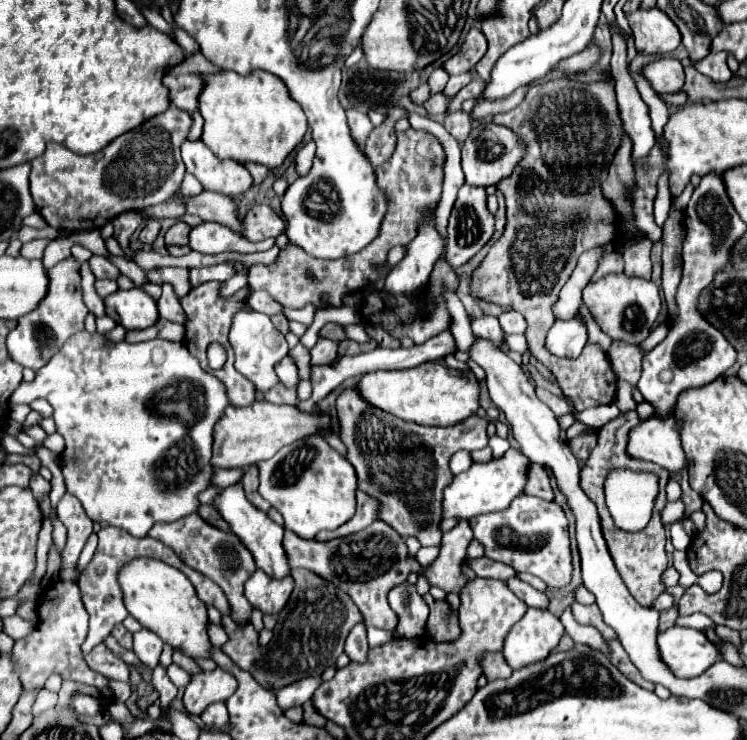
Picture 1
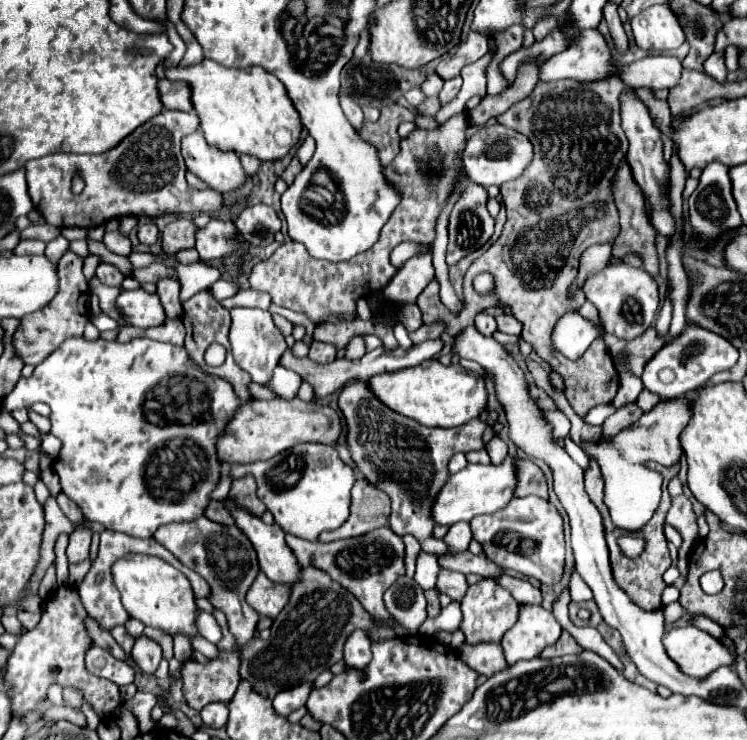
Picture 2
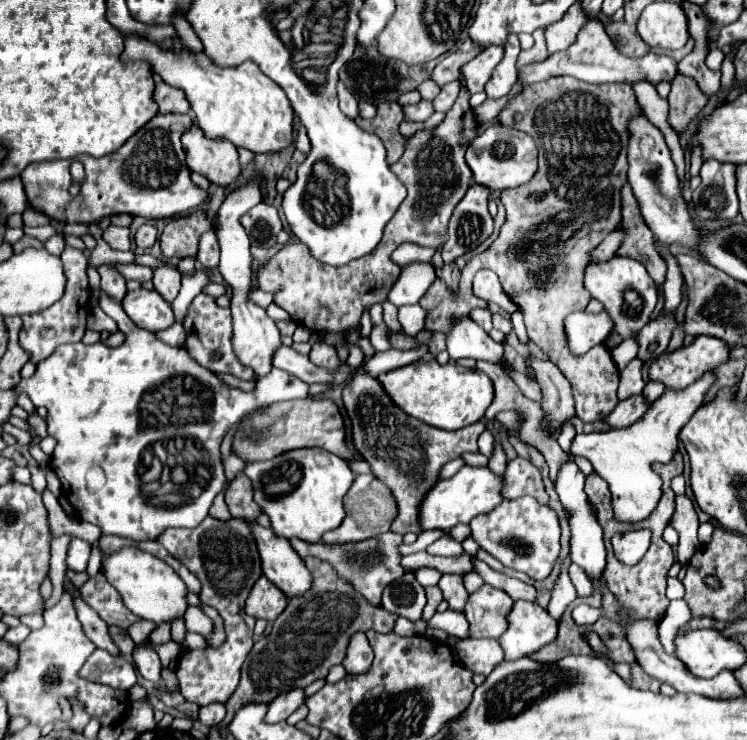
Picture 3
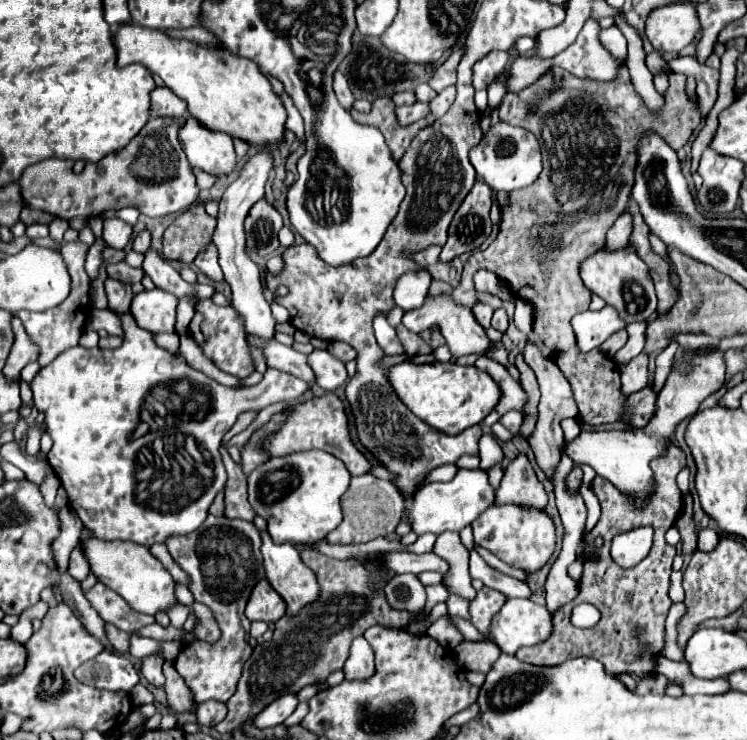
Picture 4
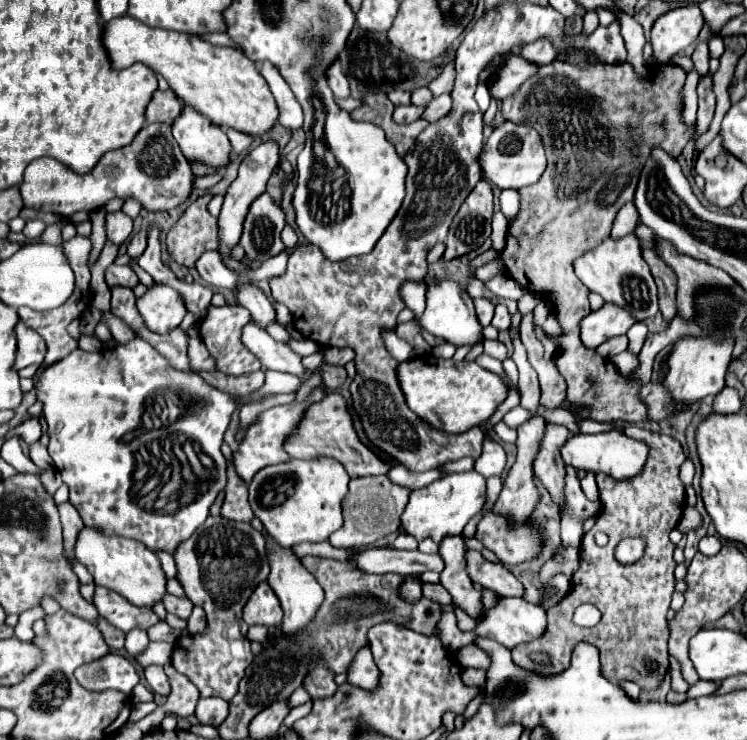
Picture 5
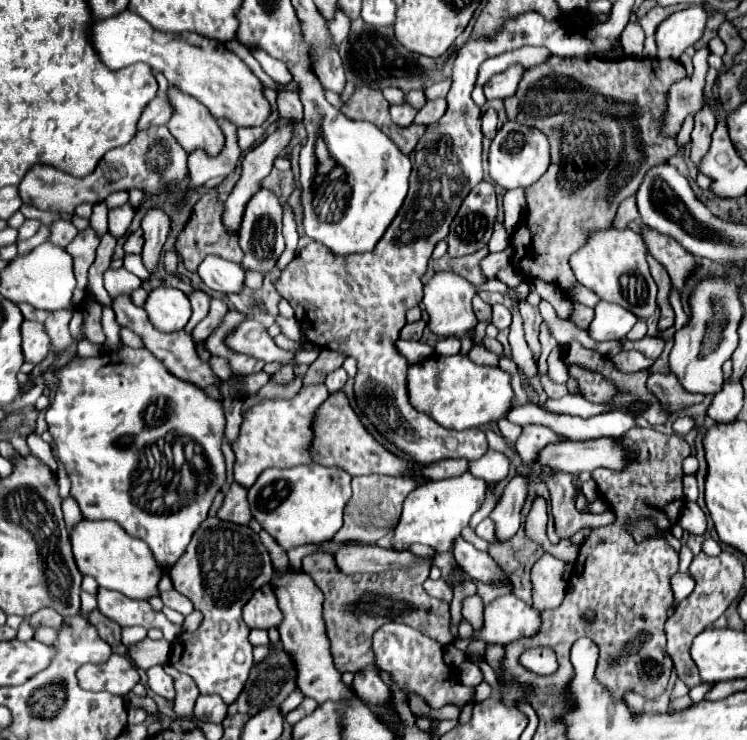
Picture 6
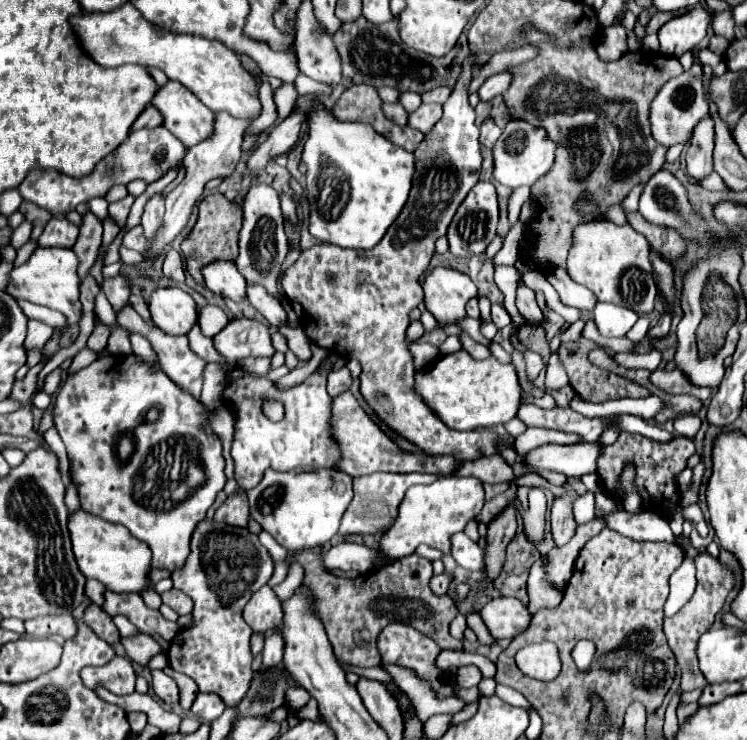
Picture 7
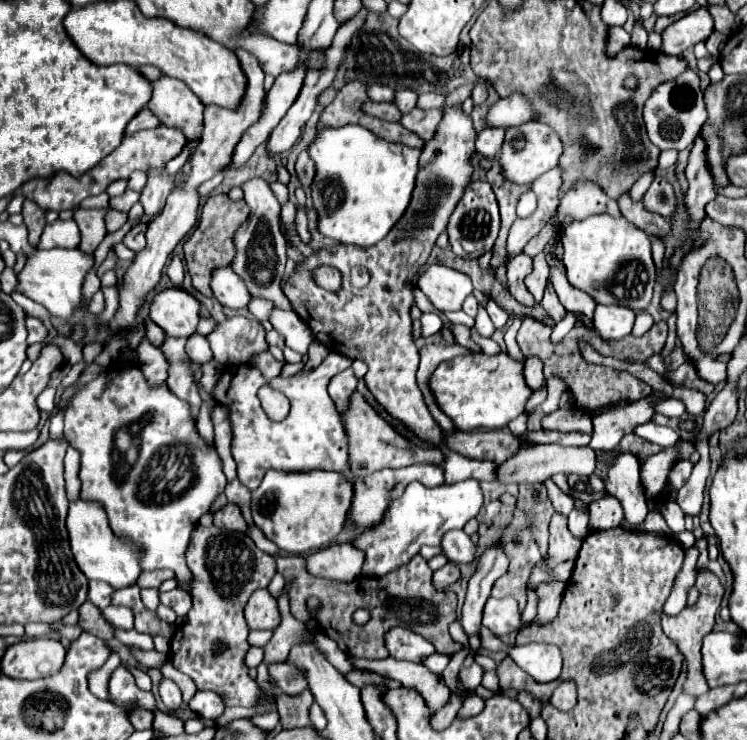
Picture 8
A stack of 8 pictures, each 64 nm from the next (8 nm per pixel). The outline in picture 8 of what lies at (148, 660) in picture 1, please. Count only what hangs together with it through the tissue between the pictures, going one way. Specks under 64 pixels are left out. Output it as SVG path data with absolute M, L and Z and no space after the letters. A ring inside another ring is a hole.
M162 678L160 680L160 686L158 686L158 692L160 692L160 698L162 698L162 702L164 702L164 706L168 708L168 710L178 710L180 708L180 704L182 704L182 694L180 694L180 688L172 682L172 680L168 680L168 678Z

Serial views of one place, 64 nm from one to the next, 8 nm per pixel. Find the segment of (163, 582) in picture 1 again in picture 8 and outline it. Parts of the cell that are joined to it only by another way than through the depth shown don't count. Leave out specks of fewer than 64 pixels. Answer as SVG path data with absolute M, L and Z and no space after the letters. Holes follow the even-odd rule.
M84 500L70 502L66 528L68 528L68 538L70 538L72 552L74 552L74 560L86 578L102 580L116 590L134 586L138 582L138 576L142 574L140 562L144 556L144 548L138 544L132 544L130 540L118 538L112 532L100 504L84 502Z

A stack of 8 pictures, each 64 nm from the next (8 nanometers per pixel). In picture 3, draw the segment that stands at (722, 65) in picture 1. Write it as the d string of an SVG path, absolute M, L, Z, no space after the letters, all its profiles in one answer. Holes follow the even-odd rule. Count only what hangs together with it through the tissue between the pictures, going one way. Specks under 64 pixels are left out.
M712 48L710 54L708 54L708 58L706 58L706 66L708 66L710 70L720 70L722 62L724 62L724 52L718 50L718 48Z

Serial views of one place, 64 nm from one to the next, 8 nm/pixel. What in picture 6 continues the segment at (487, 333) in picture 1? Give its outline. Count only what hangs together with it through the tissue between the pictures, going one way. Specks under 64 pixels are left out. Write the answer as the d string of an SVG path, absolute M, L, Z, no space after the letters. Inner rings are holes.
M478 294L474 296L472 304L474 304L476 318L478 318L480 322L486 322L486 324L490 324L490 318L492 318L492 306L490 306L488 302L484 302L484 300L482 300Z

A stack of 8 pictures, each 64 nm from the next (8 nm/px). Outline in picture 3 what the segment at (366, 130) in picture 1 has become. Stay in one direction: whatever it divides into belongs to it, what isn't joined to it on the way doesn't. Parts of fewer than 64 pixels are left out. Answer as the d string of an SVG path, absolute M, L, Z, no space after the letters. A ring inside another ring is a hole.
M338 84L338 100L340 100L340 110L350 118L356 120L358 118L358 100L344 88L344 84Z

